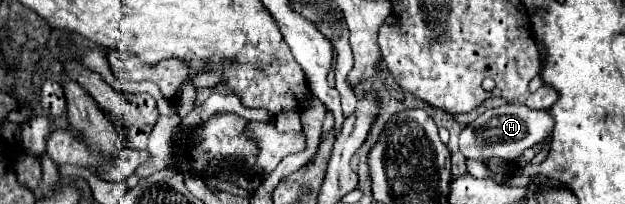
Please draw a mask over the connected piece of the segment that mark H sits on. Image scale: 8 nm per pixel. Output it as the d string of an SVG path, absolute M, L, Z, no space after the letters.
M505 104L501 108L491 110L491 118L487 118L487 124L479 124L479 122L465 124L459 134L459 150L469 160L487 162L487 160L499 158L505 162L515 162L521 150L549 138L551 130L553 130L553 118L547 110L539 112L519 104Z

